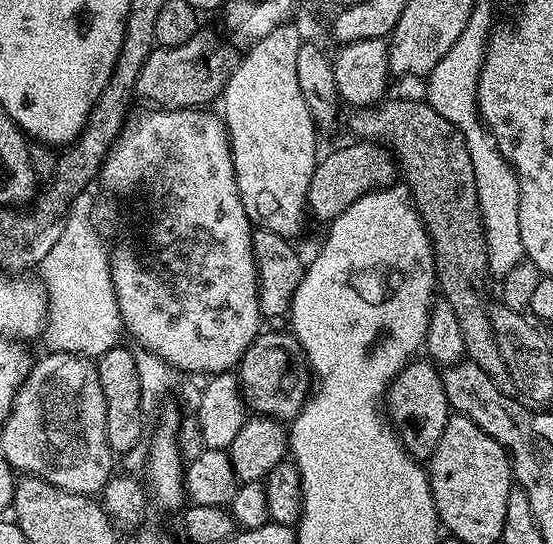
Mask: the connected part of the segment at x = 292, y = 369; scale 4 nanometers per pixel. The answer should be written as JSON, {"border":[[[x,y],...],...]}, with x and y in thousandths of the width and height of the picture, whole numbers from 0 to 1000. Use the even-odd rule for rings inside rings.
{"border":[[[524,608],[470,610],[432,662],[429,691],[441,741],[463,761],[494,767],[501,774],[532,774],[559,730],[559,673],[542,643],[541,625]]]}

